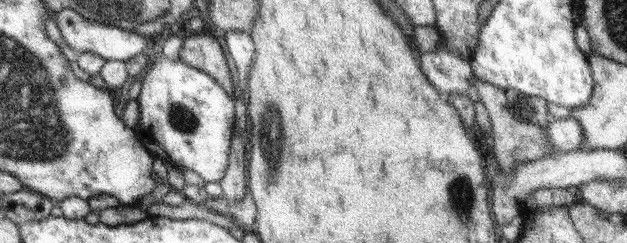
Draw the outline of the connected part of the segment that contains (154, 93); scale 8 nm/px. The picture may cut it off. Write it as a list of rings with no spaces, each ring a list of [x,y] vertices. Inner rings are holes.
[[[163,54],[154,60],[153,65],[143,74],[140,83],[143,87],[136,100],[140,118],[134,130],[145,147],[167,164],[195,171],[206,183],[223,180],[225,170],[228,170],[230,164],[227,154],[231,154],[231,136],[234,136],[231,128],[235,124],[235,100],[229,96],[228,91],[225,91],[212,75],[205,74],[205,71],[189,66],[180,58],[165,58]]]

